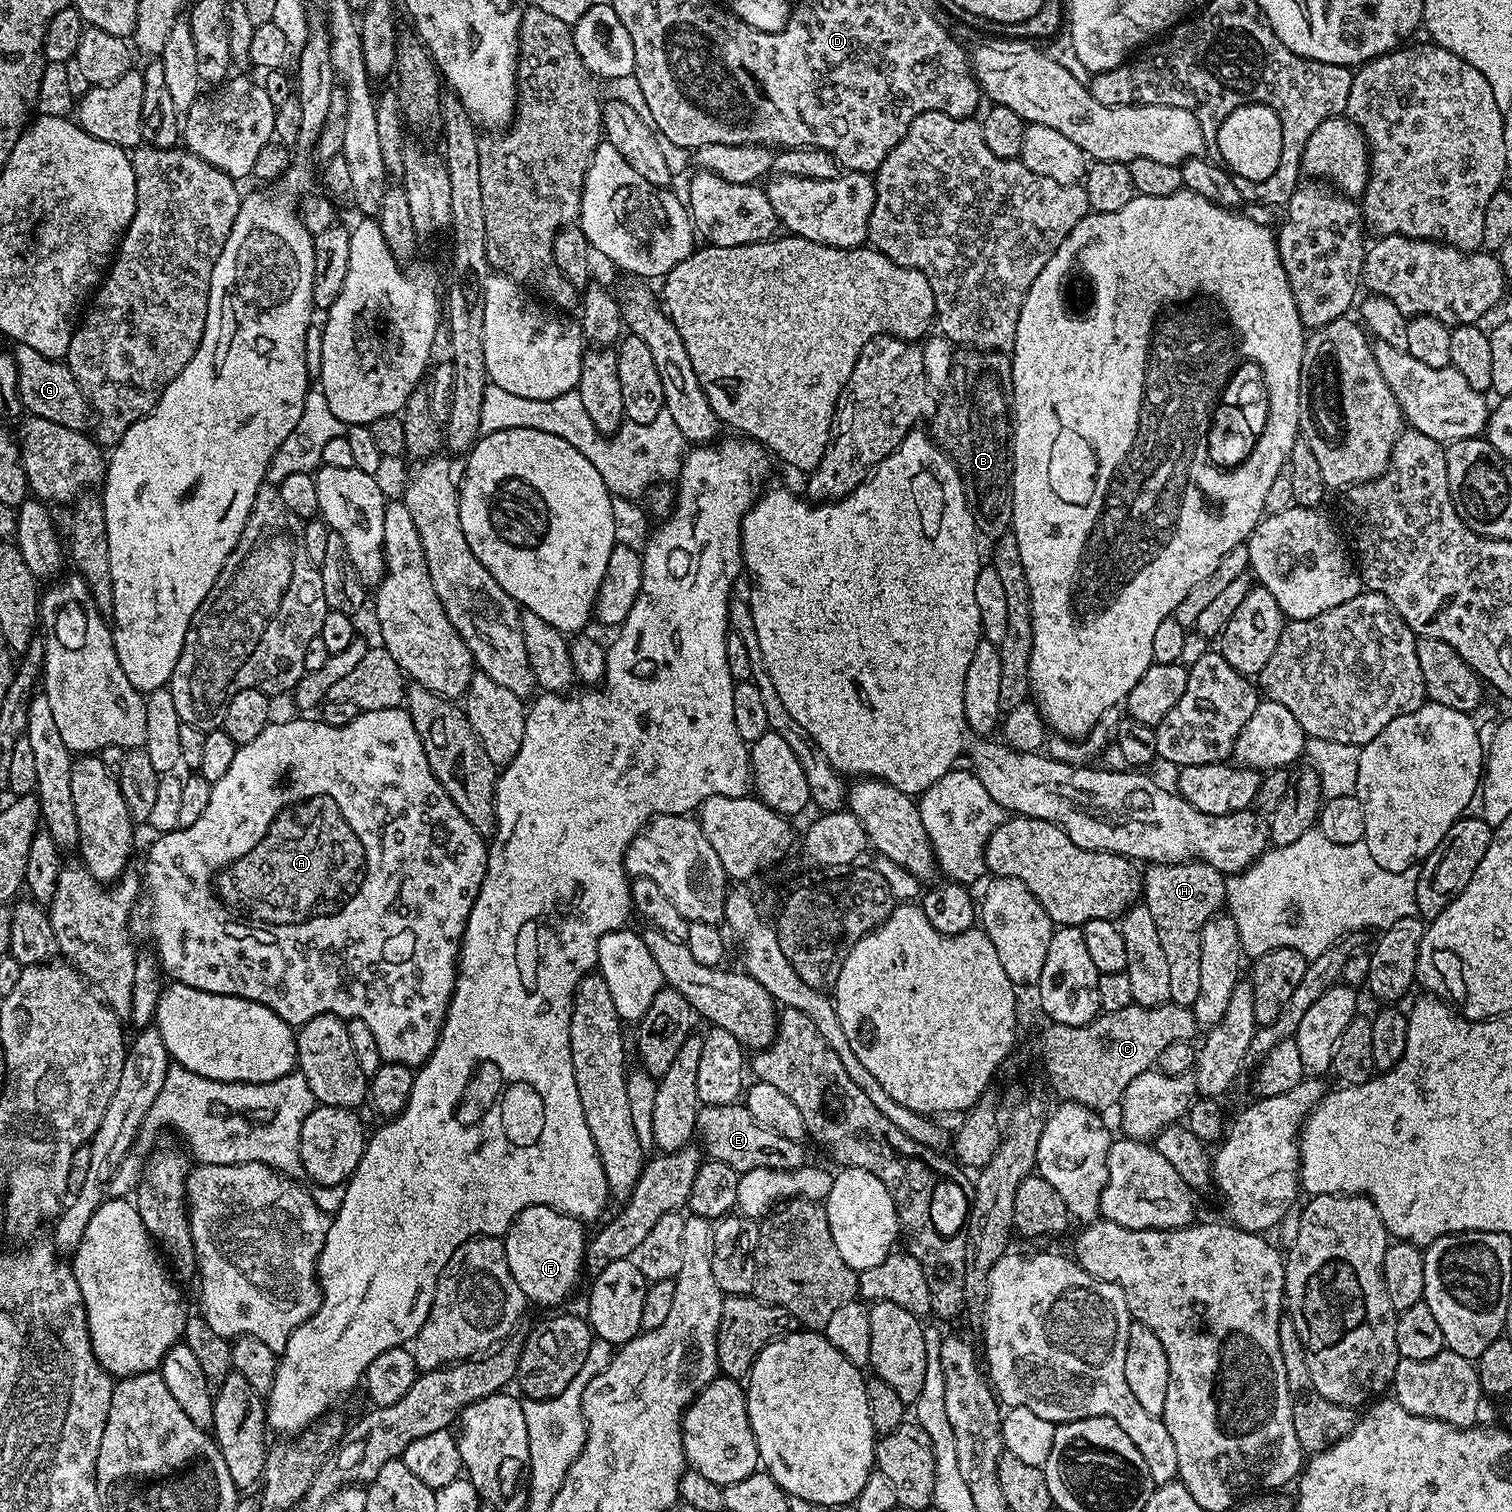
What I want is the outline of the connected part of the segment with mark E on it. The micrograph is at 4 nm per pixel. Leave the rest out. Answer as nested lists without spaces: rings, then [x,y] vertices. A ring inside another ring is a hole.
[[[740,1102],[697,1107],[695,1135],[698,1140],[700,1136],[700,1144],[711,1159],[730,1166],[737,1174],[756,1167],[793,1167],[801,1161],[801,1145],[797,1141],[782,1138],[774,1134],[774,1130],[759,1124]]]

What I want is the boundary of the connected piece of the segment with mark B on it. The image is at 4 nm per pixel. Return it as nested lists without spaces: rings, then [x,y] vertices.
[[[972,350],[955,353],[952,373],[942,389],[942,395],[930,417],[931,439],[937,448],[956,466],[956,473],[964,484],[968,508],[976,523],[977,533],[989,542],[995,542],[1009,535],[1012,527],[1012,429],[1010,419],[1010,388],[1006,378],[1012,375],[1012,365],[1003,355],[985,354]]]

